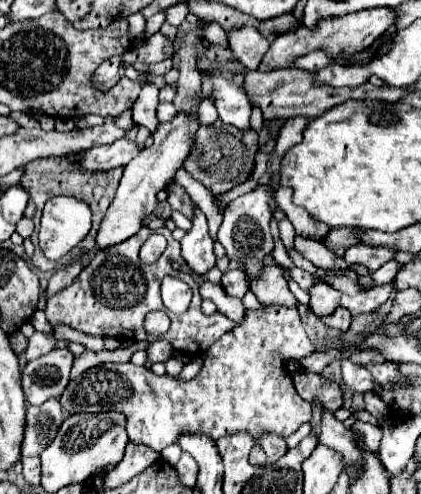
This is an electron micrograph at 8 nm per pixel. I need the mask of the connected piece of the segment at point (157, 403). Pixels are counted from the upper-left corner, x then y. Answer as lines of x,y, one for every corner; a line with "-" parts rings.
263,306
263,308
257,310
257,312
247,312
243,324
239,324
239,326
235,326
231,332
223,334
223,338
219,338
219,342
215,342
215,344
213,344
213,346
203,354
203,366
201,366
201,370
199,370
199,374
197,374
193,380
189,380
189,382
175,380
175,378
169,376
169,374
165,374
165,376
157,376
157,374
153,374
151,370
147,370
145,366
135,366
135,364
131,364
131,362
127,362
127,364
101,364
101,374
91,374
91,380
69,382
67,388
65,388
65,392
61,394
59,402
61,402
63,412
65,412
67,416
71,416
71,414
81,414
81,412
87,412
87,414
109,412
109,410
123,412
123,414
127,416
129,442
145,444
145,446
153,448
155,452
161,452
165,446
173,444
173,442
177,440
177,436
183,434
183,432
203,432
203,434
209,434
213,440
217,440
217,438
221,438
223,434
231,434
231,432
235,432
235,430
251,430
251,434
263,434
263,430
275,430
275,434
287,438
287,436
293,434
301,424
305,424
305,422
311,420
311,404
309,404
307,400
299,398
299,394
295,392
295,386
293,386
293,382
291,382
291,376
289,376
289,372
285,370
285,364
281,364
281,360
283,360
283,358
301,359
307,356
307,354
311,354
311,352
313,352
313,350
311,350
311,342
309,342
305,330
303,330
303,326
301,326
301,320
299,320
299,312
297,312
297,308
285,308
285,306

